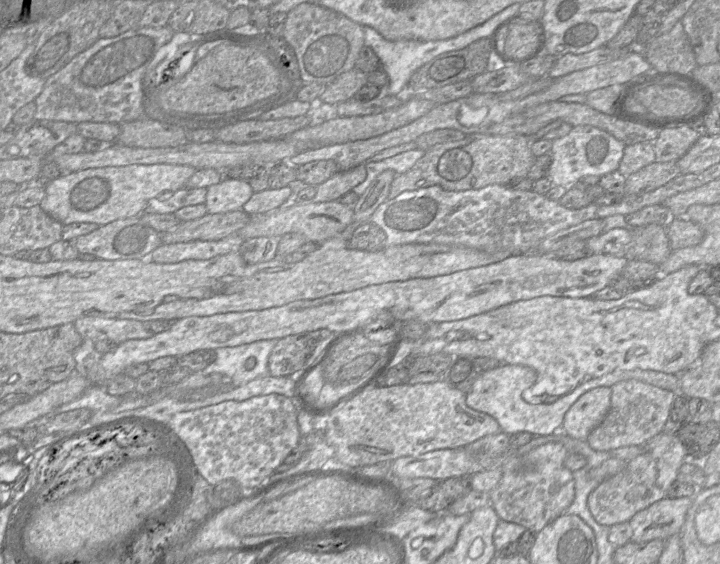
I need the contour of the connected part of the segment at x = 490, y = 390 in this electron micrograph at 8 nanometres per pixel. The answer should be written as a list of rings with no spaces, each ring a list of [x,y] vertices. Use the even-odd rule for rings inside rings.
[[[500,364],[494,369],[482,373],[475,380],[470,391],[466,394],[466,404],[474,410],[484,412],[495,418],[501,427],[501,431],[508,435],[529,432],[534,436],[546,436],[561,430],[566,412],[581,395],[591,389],[602,386],[611,388],[620,381],[635,379],[673,392],[679,390],[679,375],[654,370],[615,370],[578,385],[573,391],[559,397],[551,404],[534,405],[527,403],[522,398],[522,393],[531,387],[536,379],[537,372],[529,366]]]

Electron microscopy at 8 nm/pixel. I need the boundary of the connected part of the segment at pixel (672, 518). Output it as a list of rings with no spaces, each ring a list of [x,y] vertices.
[[[665,497],[637,512],[629,524],[633,530],[630,542],[647,543],[655,539],[666,540],[675,534],[681,535],[688,509],[693,499],[690,497]]]

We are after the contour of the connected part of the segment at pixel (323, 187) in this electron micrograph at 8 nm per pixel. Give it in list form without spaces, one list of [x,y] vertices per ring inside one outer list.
[[[360,164],[350,170],[339,170],[328,180],[318,185],[313,199],[314,203],[339,200],[345,193],[362,183],[366,178],[365,164]]]

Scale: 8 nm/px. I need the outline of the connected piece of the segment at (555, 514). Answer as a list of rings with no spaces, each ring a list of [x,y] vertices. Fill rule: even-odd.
[[[548,442],[528,453],[513,454],[501,466],[502,477],[499,484],[491,490],[490,505],[500,519],[524,526],[534,533],[541,531],[547,524],[566,513],[575,498],[575,481],[571,470],[565,467],[564,461],[569,451],[560,442]]]

